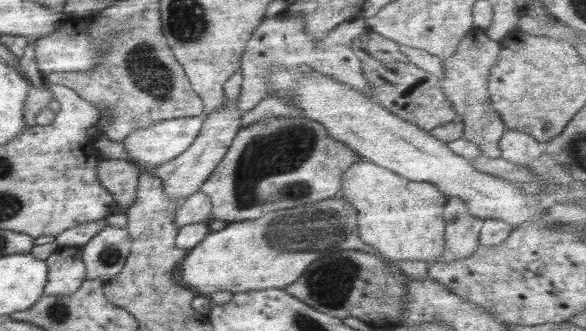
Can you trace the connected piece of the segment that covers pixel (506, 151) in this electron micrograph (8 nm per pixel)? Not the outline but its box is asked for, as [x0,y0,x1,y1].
[498,129,544,166]

